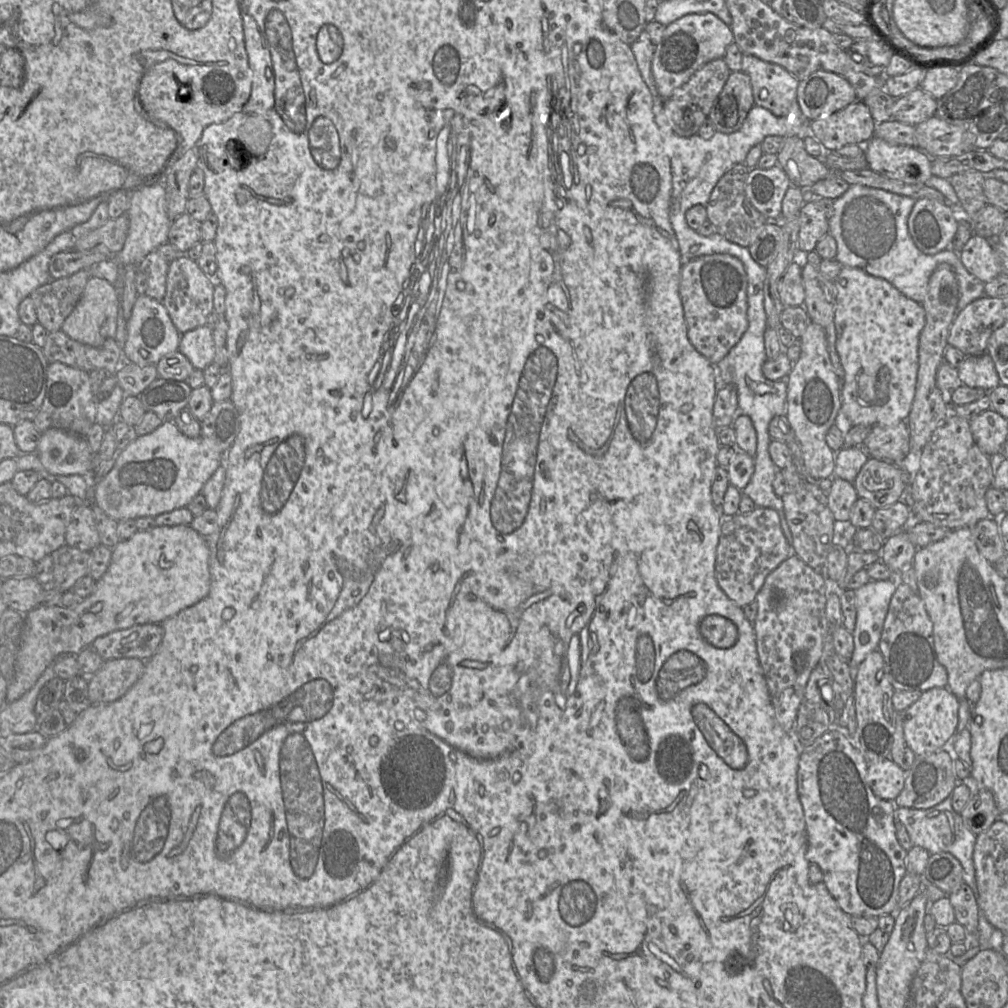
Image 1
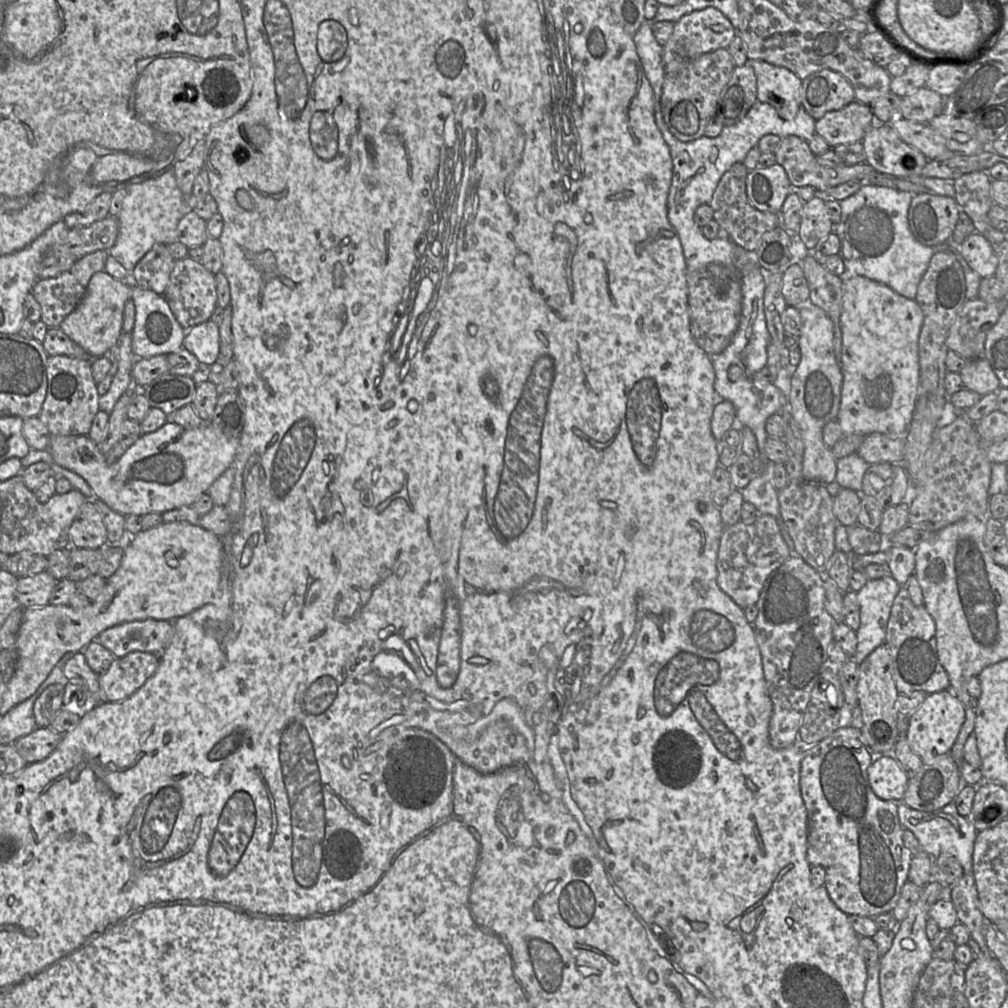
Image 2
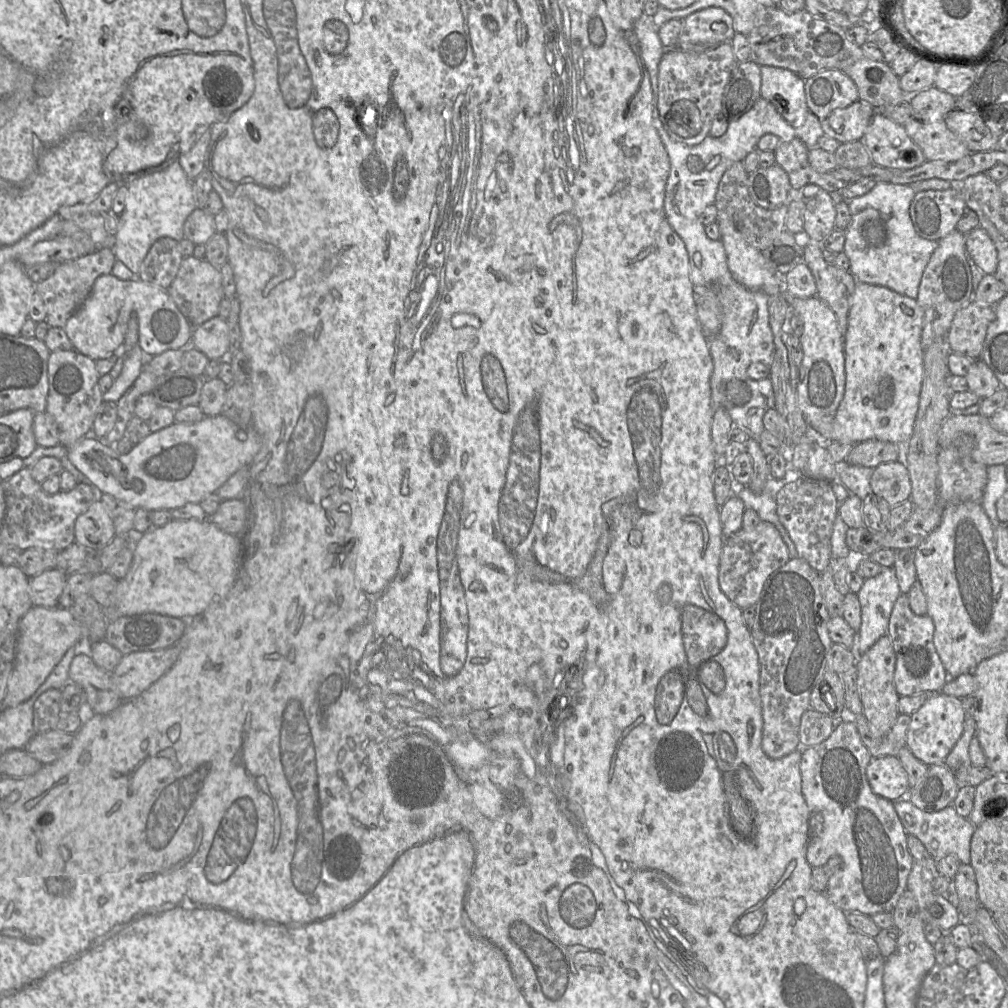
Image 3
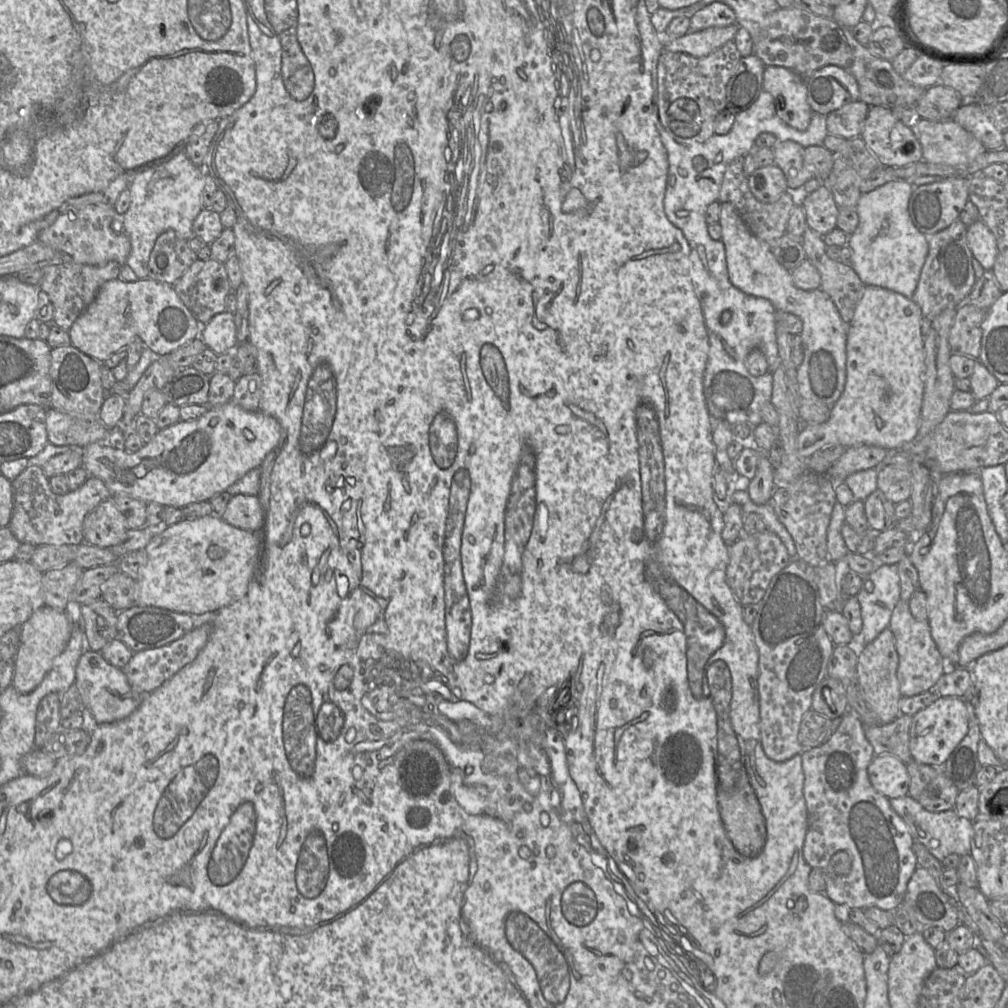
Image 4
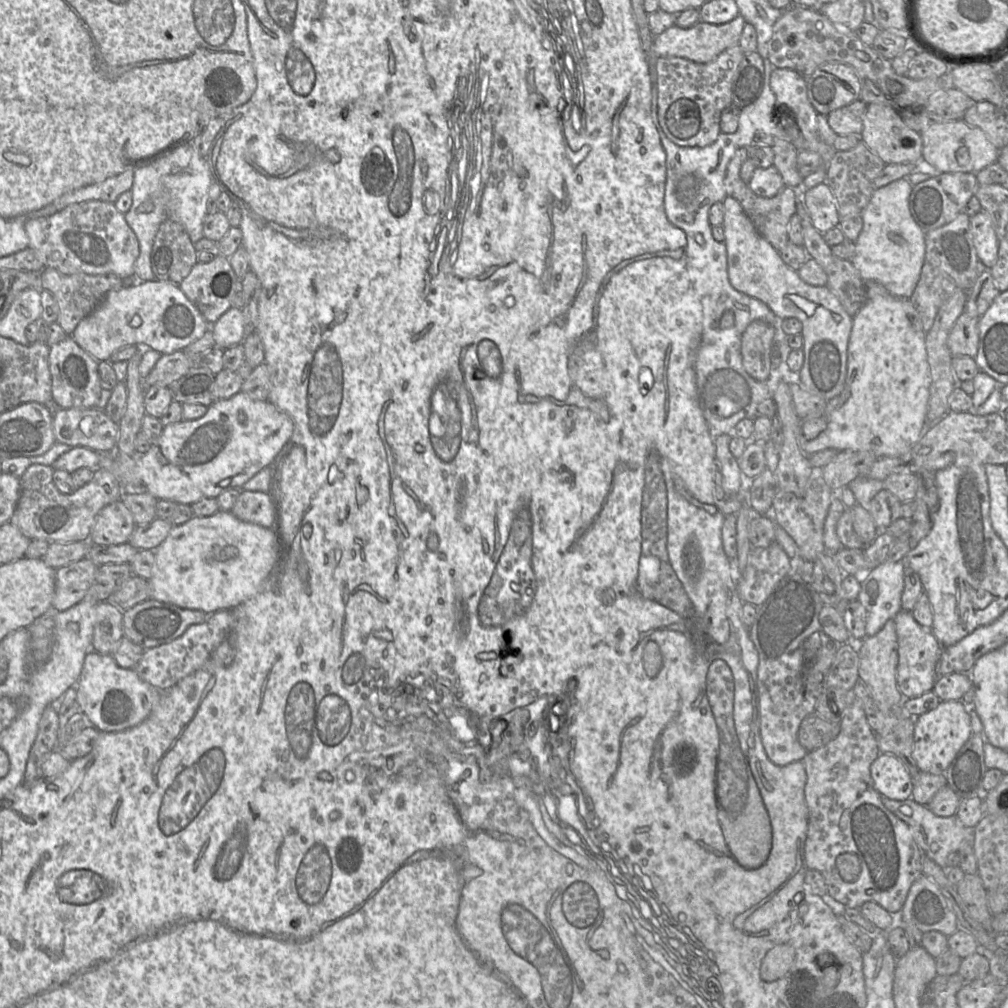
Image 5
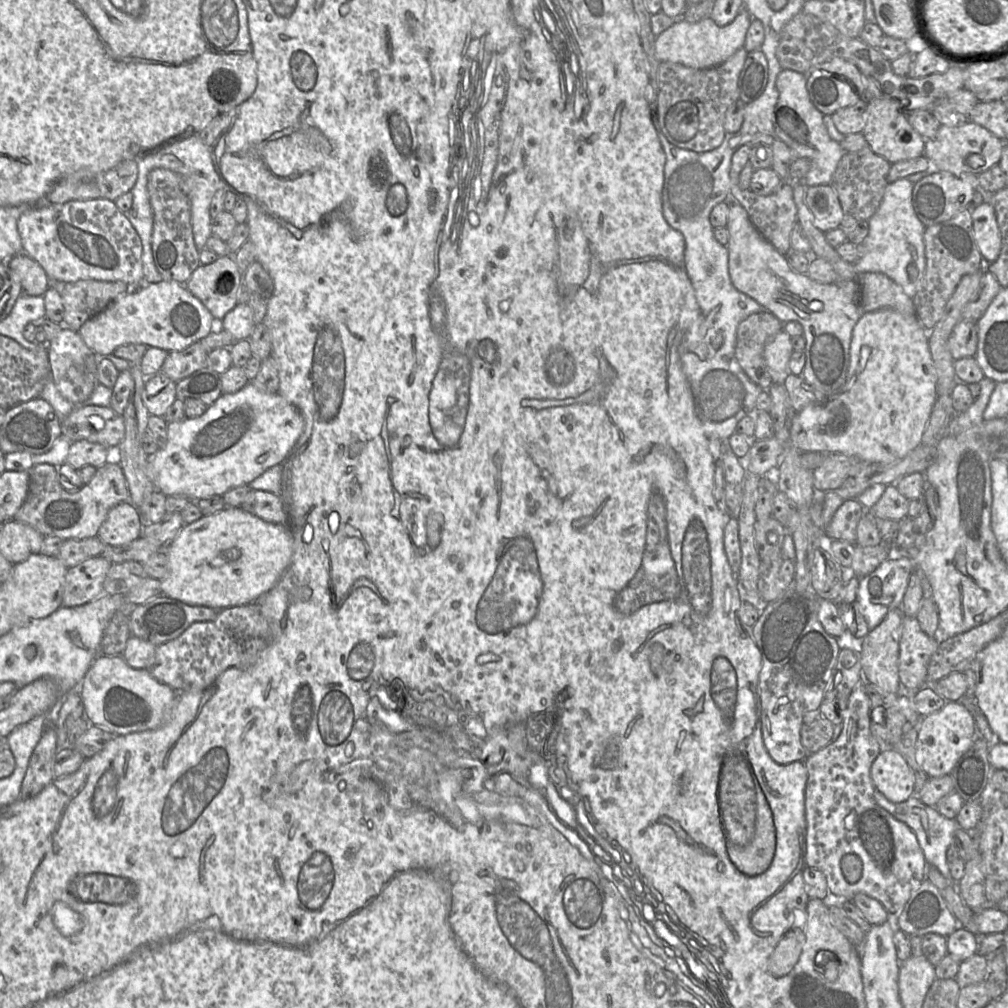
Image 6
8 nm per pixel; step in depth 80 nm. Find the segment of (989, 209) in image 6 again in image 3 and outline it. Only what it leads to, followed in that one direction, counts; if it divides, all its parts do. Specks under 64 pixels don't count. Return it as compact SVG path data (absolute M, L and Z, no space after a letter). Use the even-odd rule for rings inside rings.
M978 226L965 237L968 254L985 274L994 274L998 265L997 249L988 233Z

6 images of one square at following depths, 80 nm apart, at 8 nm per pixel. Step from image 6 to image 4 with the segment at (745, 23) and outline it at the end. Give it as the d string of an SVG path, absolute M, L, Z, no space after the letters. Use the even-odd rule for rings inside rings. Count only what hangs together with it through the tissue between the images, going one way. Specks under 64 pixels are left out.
M731 24L725 27L710 27L697 32L689 32L681 37L664 37L664 51L685 53L697 58L705 57L733 41L739 26Z

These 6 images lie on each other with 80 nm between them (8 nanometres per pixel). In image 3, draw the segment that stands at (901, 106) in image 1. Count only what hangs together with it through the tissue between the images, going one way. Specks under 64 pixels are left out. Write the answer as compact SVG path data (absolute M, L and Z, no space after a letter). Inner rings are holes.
M935 86L909 96L912 117L924 122L944 121L946 115L956 109L956 98Z

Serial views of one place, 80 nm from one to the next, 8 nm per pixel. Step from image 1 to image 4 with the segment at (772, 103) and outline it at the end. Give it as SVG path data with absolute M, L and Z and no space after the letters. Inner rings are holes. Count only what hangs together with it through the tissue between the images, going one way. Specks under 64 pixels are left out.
M766 66L763 74L763 89L774 98L778 117L788 126L805 131L814 113L808 103L805 79L796 72L782 66Z

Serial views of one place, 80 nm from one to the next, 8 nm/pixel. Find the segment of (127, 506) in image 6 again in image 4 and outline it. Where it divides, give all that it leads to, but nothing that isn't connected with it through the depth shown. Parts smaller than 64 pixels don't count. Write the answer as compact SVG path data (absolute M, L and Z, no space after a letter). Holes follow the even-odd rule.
M109 498L85 516L82 531L84 542L99 547L112 547L124 539L128 527L125 516Z

